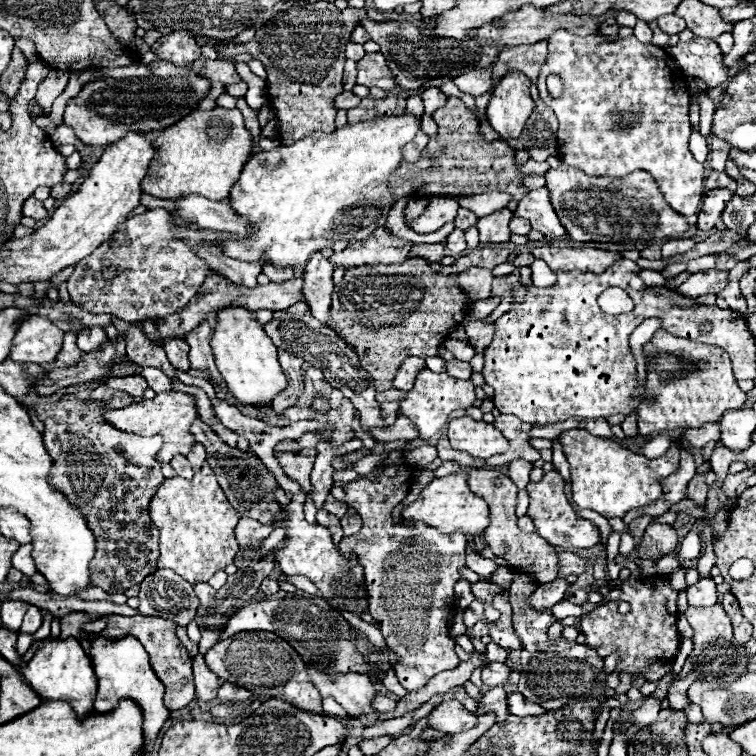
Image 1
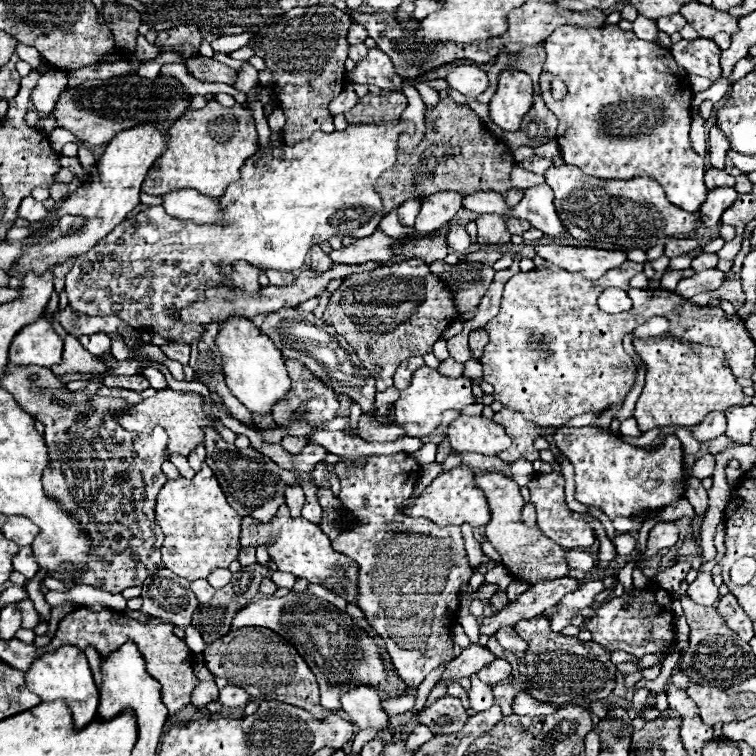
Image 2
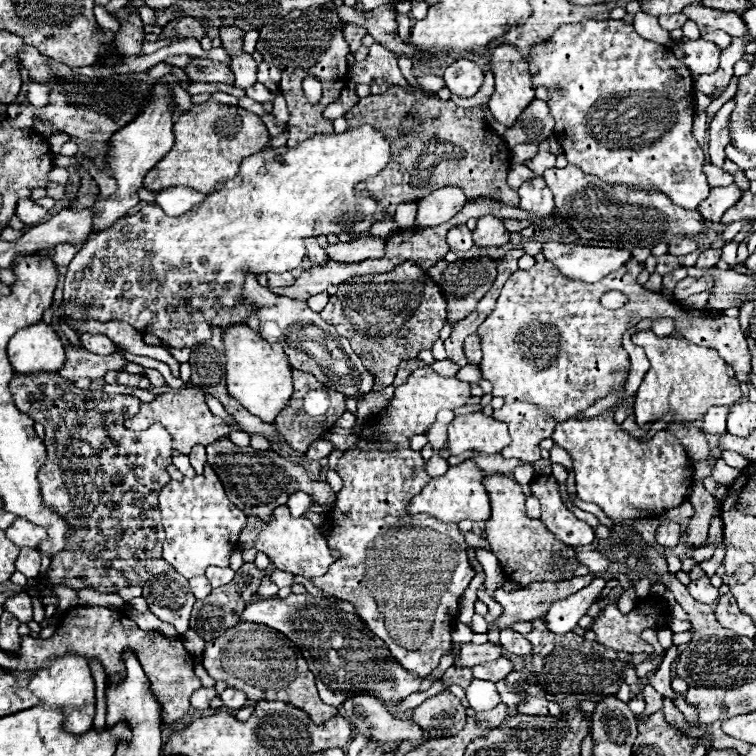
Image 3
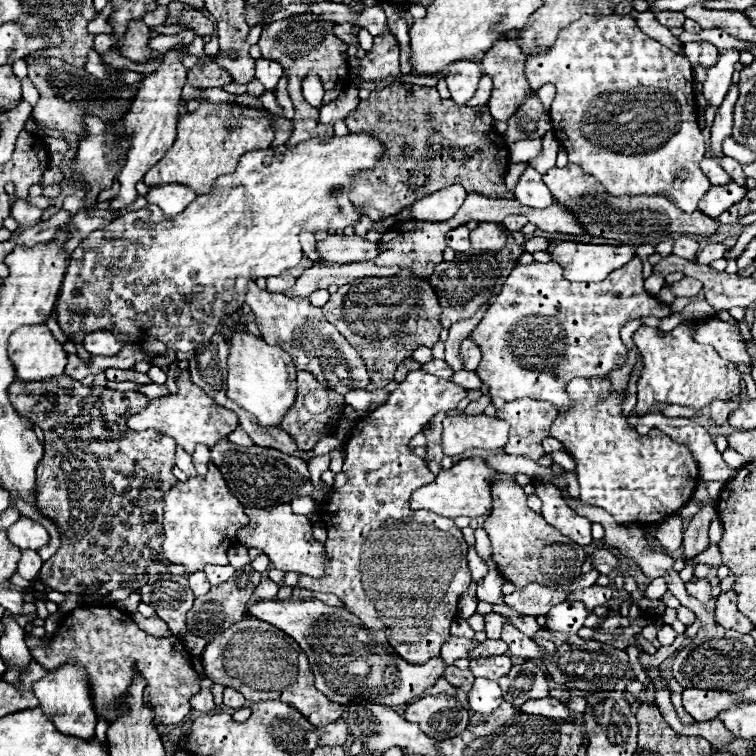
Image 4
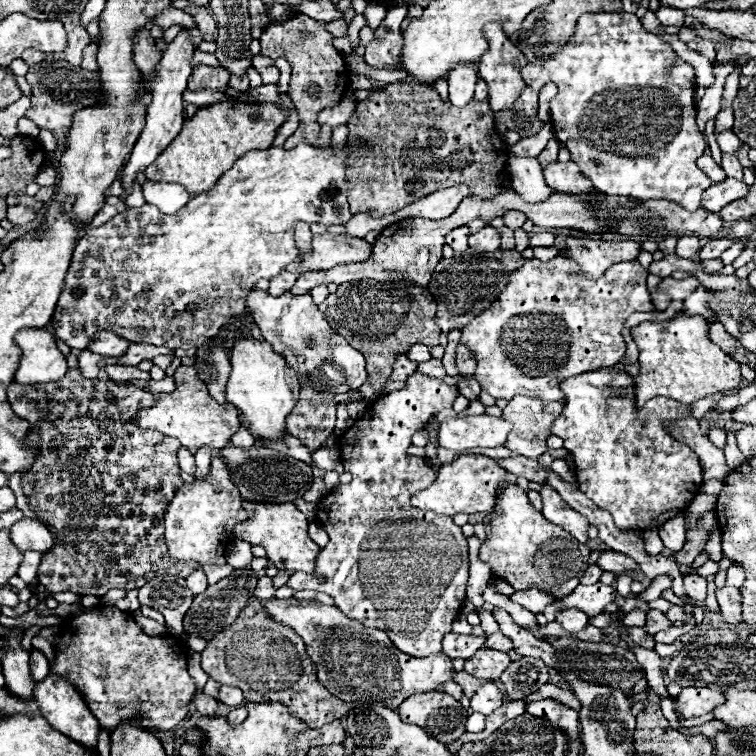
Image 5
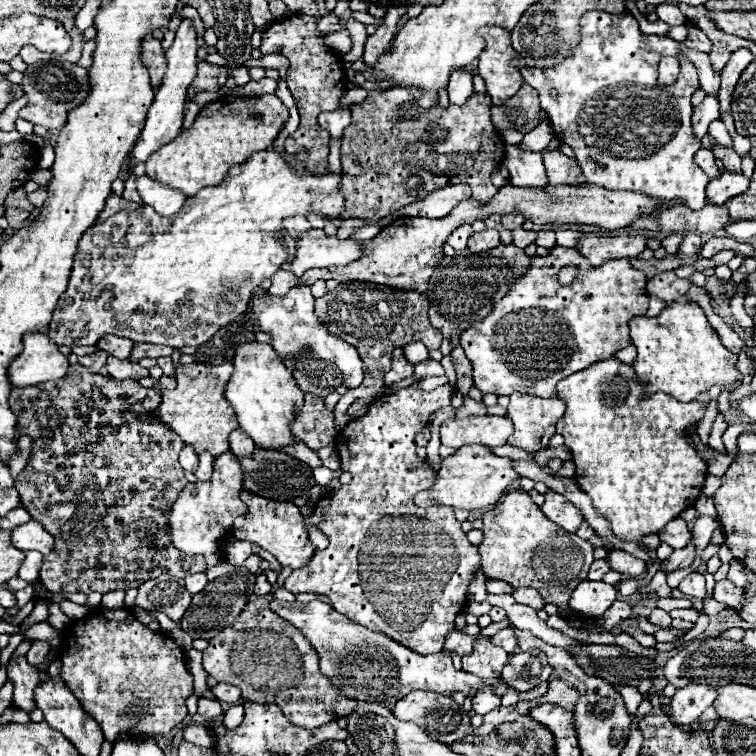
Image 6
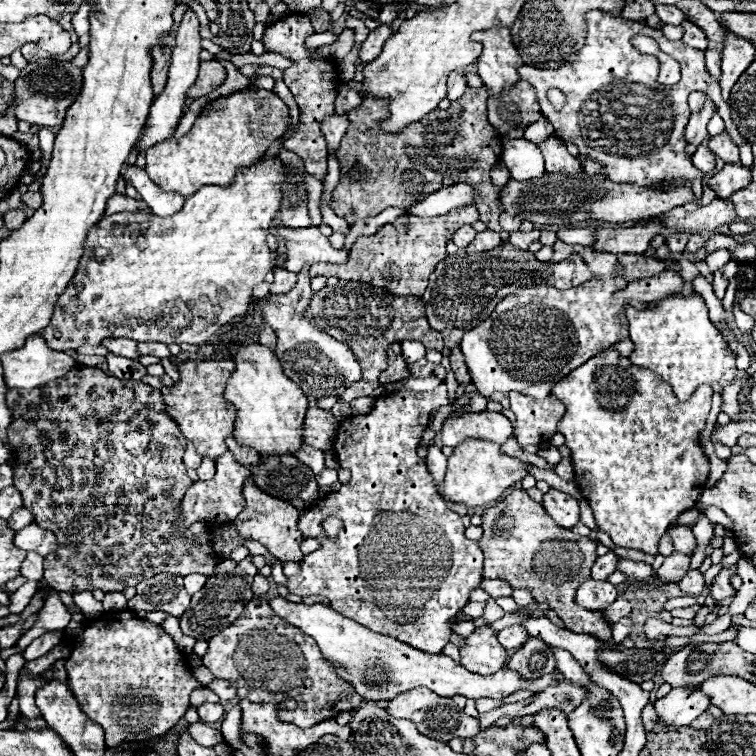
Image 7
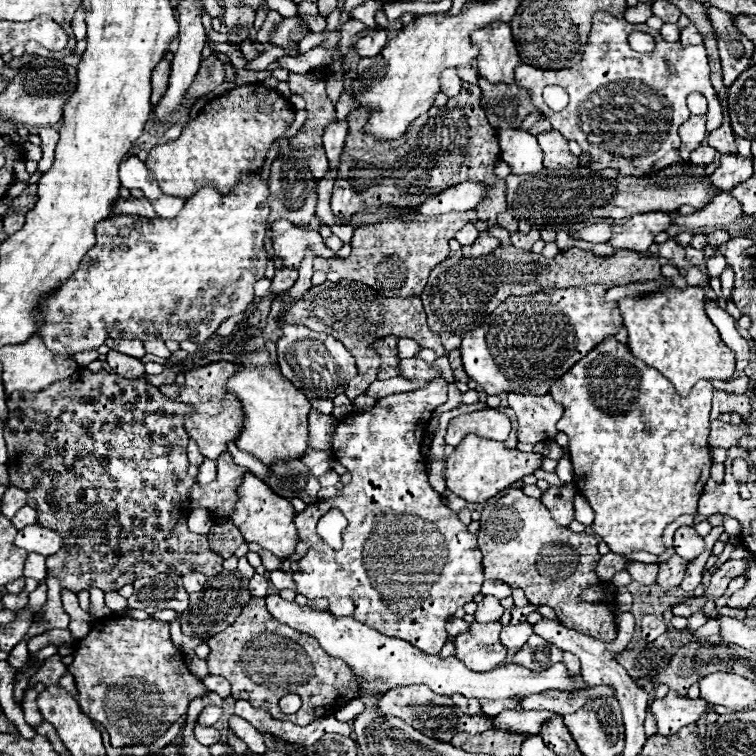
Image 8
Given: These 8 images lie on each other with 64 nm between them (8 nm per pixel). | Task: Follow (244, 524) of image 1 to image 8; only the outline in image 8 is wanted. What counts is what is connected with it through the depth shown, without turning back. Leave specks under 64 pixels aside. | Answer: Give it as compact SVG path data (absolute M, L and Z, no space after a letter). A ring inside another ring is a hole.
M246 474L240 488L238 488L238 504L232 516L234 526L238 526L238 530L242 532L242 536L246 538L246 542L258 542L264 550L270 550L272 554L276 554L278 558L290 558L296 552L296 544L298 544L298 532L294 526L294 506L288 500L282 500L280 496L274 496L264 484L262 480L258 480L254 474Z

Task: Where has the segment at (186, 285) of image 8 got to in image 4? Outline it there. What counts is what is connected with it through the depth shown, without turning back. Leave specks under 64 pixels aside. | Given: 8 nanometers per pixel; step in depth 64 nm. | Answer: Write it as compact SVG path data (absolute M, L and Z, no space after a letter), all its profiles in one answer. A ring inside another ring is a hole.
M350 132L348 136L342 136L342 138L332 136L328 140L320 140L320 138L304 140L294 148L276 146L276 148L268 148L268 150L254 150L254 152L248 152L240 158L238 168L236 168L234 174L220 176L208 194L198 196L198 200L194 200L194 204L190 204L190 208L186 208L186 212L182 212L178 216L164 216L164 212L154 204L148 204L142 210L118 216L106 228L94 230L86 240L82 240L80 246L74 250L70 262L68 262L66 276L64 276L64 282L62 282L62 288L60 288L60 302L58 302L58 322L64 330L64 334L72 334L78 342L82 342L84 334L114 326L114 328L118 328L118 330L122 330L122 332L126 332L126 334L130 334L138 340L146 340L148 336L156 336L170 350L182 350L182 352L194 350L200 342L206 342L206 340L212 338L212 334L218 328L220 316L224 316L226 312L236 312L236 310L242 308L244 294L246 294L246 284L250 280L278 276L280 272L298 266L298 262L302 258L302 248L300 248L300 242L298 242L300 232L318 232L318 230L336 232L336 230L344 230L346 226L356 226L356 222L364 214L358 212L348 198L352 178L362 170L376 168L378 162L382 160L382 154L384 154L384 142L374 138L370 132Z

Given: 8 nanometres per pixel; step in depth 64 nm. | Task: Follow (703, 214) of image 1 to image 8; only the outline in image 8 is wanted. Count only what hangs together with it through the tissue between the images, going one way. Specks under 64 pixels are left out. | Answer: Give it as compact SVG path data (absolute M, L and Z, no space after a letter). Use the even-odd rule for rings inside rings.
M738 154L722 156L720 168L710 176L710 184L720 192L730 192L734 186L752 176L752 162Z

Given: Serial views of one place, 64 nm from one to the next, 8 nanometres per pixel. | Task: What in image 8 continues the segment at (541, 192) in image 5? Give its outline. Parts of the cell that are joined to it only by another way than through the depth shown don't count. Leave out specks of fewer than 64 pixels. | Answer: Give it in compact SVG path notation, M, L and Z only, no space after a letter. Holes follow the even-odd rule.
M500 130L500 158L512 168L512 174L538 174L542 166L542 150L534 136L526 130Z

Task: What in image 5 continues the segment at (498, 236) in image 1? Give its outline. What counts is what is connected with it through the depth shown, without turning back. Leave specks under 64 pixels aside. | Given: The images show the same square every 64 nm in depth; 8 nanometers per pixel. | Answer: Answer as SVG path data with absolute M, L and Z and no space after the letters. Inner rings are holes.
M484 226L482 230L470 234L470 248L478 252L494 252L500 248L500 232L492 226Z

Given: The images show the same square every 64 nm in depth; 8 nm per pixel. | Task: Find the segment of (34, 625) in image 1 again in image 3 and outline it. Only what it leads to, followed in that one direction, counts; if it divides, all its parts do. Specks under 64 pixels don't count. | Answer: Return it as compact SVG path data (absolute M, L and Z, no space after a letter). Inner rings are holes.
M20 592L18 596L6 600L4 610L12 612L22 624L28 624L32 620L32 600L30 600L30 596L26 592Z

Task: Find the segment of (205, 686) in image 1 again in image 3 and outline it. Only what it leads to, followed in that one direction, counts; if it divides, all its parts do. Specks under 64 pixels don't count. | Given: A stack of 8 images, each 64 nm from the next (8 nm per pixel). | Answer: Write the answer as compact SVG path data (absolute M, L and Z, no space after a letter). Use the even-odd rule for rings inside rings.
M202 686L198 692L192 694L190 702L192 702L192 706L194 706L196 710L206 710L208 704L210 704L210 700L216 698L216 696L218 696L218 692L216 692L214 686L212 686L212 688L204 688L204 686Z

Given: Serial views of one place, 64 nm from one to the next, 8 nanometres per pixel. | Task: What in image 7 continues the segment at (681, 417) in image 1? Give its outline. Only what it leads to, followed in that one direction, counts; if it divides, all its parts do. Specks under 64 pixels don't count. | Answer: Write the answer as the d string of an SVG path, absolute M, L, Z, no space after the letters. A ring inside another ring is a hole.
M670 296L656 302L654 310L626 308L626 318L630 322L630 340L636 346L630 356L632 364L652 370L674 390L678 400L688 400L702 384L730 384L736 378L736 354L708 320L708 310L700 296Z

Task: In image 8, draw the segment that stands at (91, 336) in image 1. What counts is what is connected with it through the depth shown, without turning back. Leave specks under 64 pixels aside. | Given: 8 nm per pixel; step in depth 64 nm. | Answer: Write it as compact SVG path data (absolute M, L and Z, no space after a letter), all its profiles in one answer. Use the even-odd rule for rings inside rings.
M106 340L106 346L110 350L116 350L116 352L122 352L126 356L132 356L132 358L142 358L146 352L144 352L144 346L140 340Z

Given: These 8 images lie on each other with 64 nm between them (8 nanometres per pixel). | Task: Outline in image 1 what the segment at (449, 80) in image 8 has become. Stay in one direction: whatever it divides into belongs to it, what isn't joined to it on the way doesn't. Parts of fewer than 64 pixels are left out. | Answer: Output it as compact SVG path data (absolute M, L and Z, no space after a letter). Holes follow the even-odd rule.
M470 70L460 74L458 78L452 80L462 92L472 94L472 96L482 96L486 92L492 90L494 86L494 78L492 78L492 70Z

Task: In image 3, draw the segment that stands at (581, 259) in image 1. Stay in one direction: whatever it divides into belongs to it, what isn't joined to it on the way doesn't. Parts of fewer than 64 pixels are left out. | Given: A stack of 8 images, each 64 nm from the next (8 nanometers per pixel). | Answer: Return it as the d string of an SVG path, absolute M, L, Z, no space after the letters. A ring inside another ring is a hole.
M558 242L542 244L542 254L546 260L558 266L562 274L582 282L598 282L612 270L622 268L626 260L630 260L630 250L576 246Z

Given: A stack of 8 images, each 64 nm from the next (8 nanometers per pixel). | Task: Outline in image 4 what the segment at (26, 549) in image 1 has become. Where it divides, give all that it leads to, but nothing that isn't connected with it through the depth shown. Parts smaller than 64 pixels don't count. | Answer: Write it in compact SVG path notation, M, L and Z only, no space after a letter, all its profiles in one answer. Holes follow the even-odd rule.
M22 552L22 558L18 562L18 574L22 574L26 580L34 580L42 568L42 560L38 552Z

